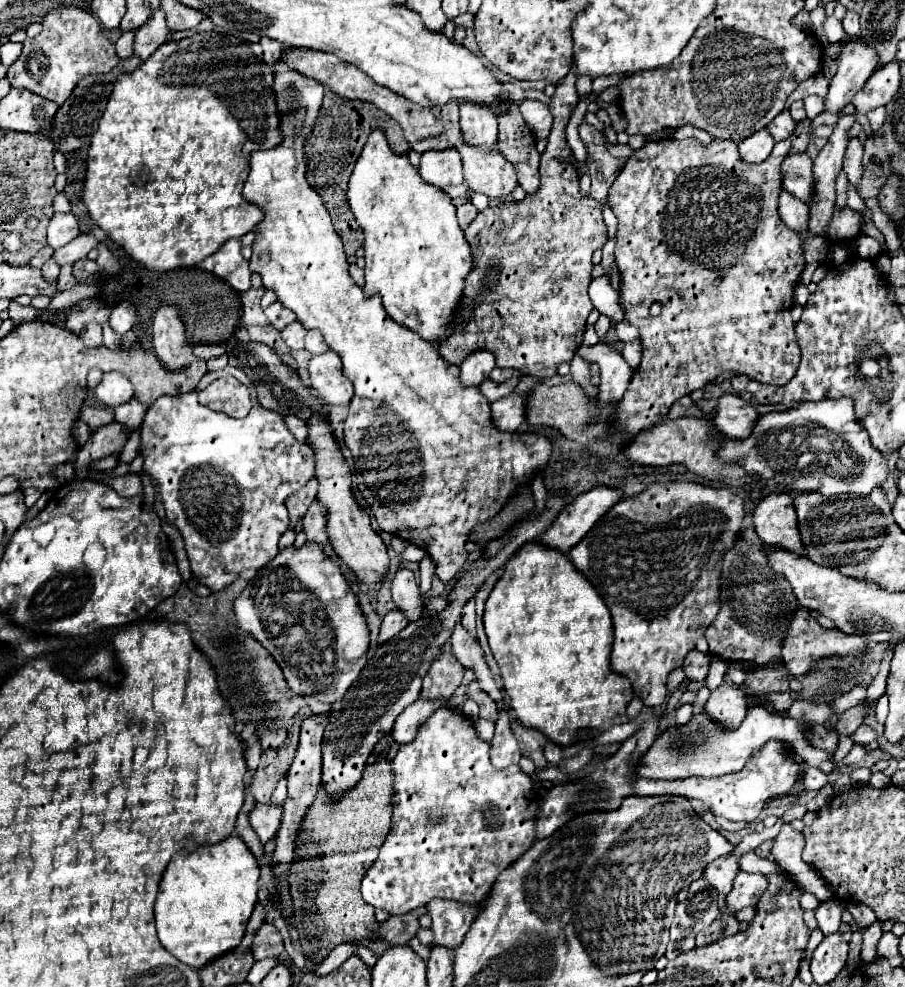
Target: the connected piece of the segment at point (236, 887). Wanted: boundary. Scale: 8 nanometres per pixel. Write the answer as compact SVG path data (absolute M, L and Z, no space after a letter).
M231 835L219 845L199 845L199 853L177 853L163 873L155 901L157 935L181 963L203 969L239 947L257 903L259 863L247 845Z

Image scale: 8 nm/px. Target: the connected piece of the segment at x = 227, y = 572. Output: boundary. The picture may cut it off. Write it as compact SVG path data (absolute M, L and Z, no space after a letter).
M249 385L251 402L253 411L249 411L249 415L245 419L233 419L225 413L217 413L217 411L211 411L207 407L201 407L197 403L197 391L191 391L191 393L185 393L185 395L165 395L165 397L159 397L151 409L147 411L145 419L143 419L143 425L141 425L141 441L143 445L153 445L149 449L143 449L141 455L145 457L145 463L143 463L143 469L149 473L151 481L159 487L159 495L163 499L163 505L165 505L165 513L167 513L167 521L171 525L175 525L181 535L183 535L183 541L185 541L185 549L187 549L187 557L189 557L189 563L191 563L191 569L193 569L193 575L197 577L199 583L203 583L205 587L209 587L211 591L221 591L223 587L231 585L239 573L243 569L261 569L265 567L269 561L275 559L275 555L279 553L279 539L281 535L289 529L289 515L287 515L287 507L285 507L285 499L299 491L315 473L315 459L313 459L313 449L309 445L301 445L293 433L287 429L283 417L279 417L277 413L271 413L269 409L263 409L259 405L257 400L257 391L254 385Z

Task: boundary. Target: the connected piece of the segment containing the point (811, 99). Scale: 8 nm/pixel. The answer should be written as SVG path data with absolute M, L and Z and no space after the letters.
M809 95L805 99L805 109L807 109L807 117L815 119L823 111L823 99L819 95Z

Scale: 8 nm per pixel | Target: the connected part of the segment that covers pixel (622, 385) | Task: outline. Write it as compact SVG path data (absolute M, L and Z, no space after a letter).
M607 341L597 343L595 347L579 347L577 353L583 359L589 359L601 369L601 385L599 385L599 401L619 401L627 391L629 381L633 379L633 369Z

